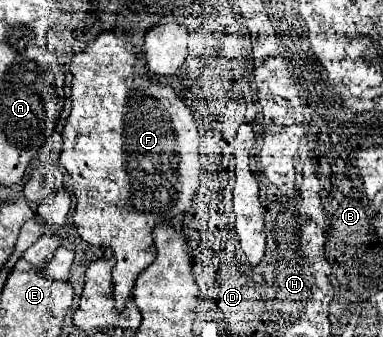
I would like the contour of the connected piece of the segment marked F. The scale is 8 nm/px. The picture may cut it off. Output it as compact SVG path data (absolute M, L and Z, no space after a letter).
M101 33L91 45L71 59L73 111L63 129L60 154L60 161L71 177L75 195L73 221L79 237L87 243L109 243L107 249L113 251L113 289L115 307L119 311L123 311L131 299L137 275L155 261L155 245L151 239L153 227L163 221L183 219L185 211L193 209L193 197L203 175L201 159L197 159L199 129L193 113L179 99L173 87L149 81L135 71L139 53L141 51L125 37L117 37L117 33Z

